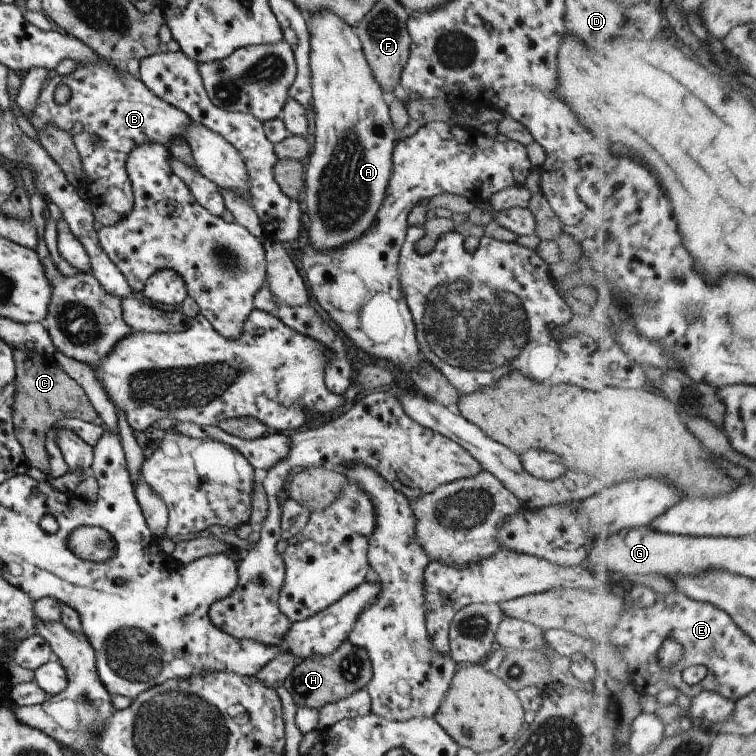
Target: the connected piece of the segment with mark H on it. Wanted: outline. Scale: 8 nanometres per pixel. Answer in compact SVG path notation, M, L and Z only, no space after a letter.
M346 640L328 656L302 660L286 678L283 687L298 707L309 706L321 709L348 698L357 690L364 689L372 673L370 657L366 650Z

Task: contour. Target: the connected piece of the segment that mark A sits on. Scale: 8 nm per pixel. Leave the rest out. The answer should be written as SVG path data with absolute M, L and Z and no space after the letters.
M312 11L310 22L309 67L315 112L311 120L314 152L306 158L308 166L303 208L310 218L310 229L306 231L308 242L317 249L328 250L361 237L376 219L386 196L398 132L390 118L389 99L374 78L354 28L332 11Z

